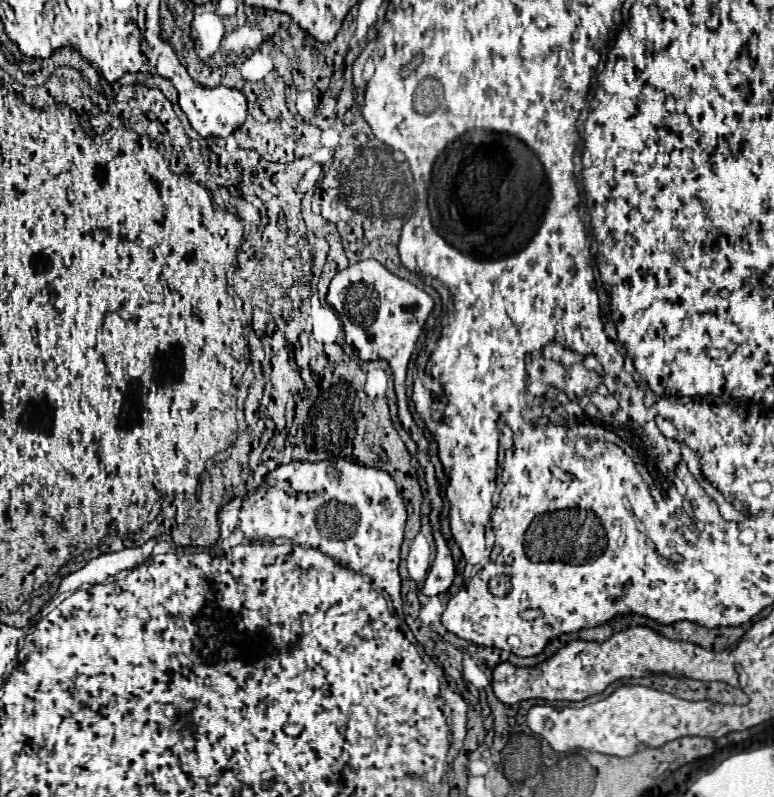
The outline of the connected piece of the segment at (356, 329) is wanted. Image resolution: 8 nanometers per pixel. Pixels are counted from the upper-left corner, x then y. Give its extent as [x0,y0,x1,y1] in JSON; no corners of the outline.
[327,260,433,432]

